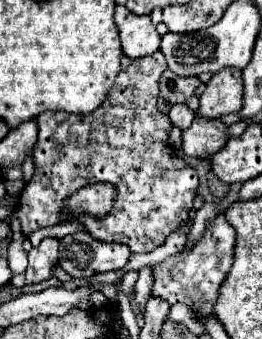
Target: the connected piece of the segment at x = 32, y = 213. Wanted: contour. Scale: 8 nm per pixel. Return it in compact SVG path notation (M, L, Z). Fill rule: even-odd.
M158 50L152 56L144 58L122 58L122 70L116 78L116 84L112 92L108 94L106 102L90 112L90 114L62 114L62 112L46 112L36 118L38 122L38 142L32 150L32 162L34 162L34 178L26 184L26 188L20 192L16 202L16 218L22 224L22 234L30 236L38 228L54 226L60 222L80 222L84 226L84 232L88 232L92 238L100 242L120 242L130 248L134 254L146 254L164 244L166 236L184 226L190 220L192 202L198 188L198 174L196 170L180 158L174 148L170 146L170 120L166 114L162 114L156 106L158 98L158 80L162 72L166 70L164 54ZM98 182L110 182L116 190L114 206L112 210L102 218L92 218L88 214L62 214L66 204L64 200L74 194L76 190L98 184Z

